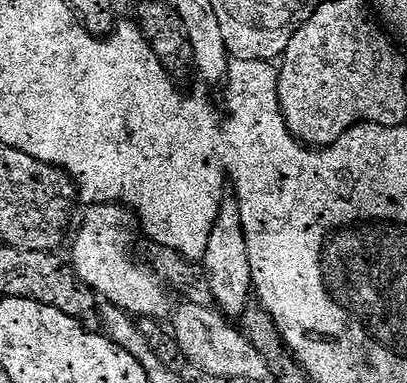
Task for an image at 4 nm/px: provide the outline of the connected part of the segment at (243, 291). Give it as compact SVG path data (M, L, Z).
M227 197L221 200L212 219L210 234L204 244L204 270L211 285L217 310L227 317L241 317L252 303L252 269L248 261L248 245L240 221L238 200Z

